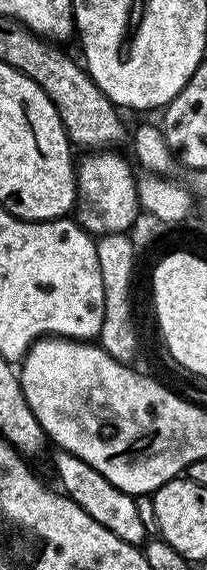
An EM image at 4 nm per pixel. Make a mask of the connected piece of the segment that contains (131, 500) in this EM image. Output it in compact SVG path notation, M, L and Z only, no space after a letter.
M61 450L55 451L54 468L58 471L58 480L61 491L74 500L90 517L108 530L112 530L118 538L129 544L140 546L145 543L147 533L140 521L135 497L120 491L118 487L112 486L110 482L98 470L88 466L80 457L71 452Z

